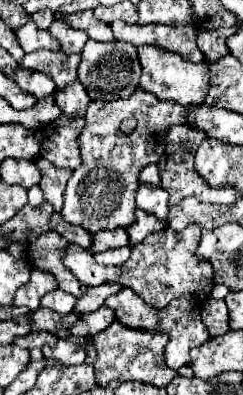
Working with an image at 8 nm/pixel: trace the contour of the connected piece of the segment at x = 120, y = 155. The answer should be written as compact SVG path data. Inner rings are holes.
M137 88L127 99L101 102L93 100L87 106L85 128L81 130L77 142L81 152L81 166L73 170L65 190L65 206L61 216L69 224L83 226L91 234L101 230L127 228L133 222L135 214L135 192L137 176L143 166L159 162L165 152L165 130L173 124L187 122L189 106L175 102L161 102L153 94ZM137 118L137 128L131 134L121 132L121 123L125 119Z

